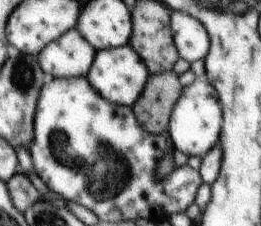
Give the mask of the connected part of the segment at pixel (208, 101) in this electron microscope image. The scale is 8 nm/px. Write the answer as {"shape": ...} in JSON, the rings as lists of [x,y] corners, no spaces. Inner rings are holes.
{"shape":[[[194,80],[190,85],[183,87],[169,119],[168,133],[173,149],[178,149],[188,156],[203,158],[219,143],[222,120],[222,108],[216,88],[208,81]]]}

